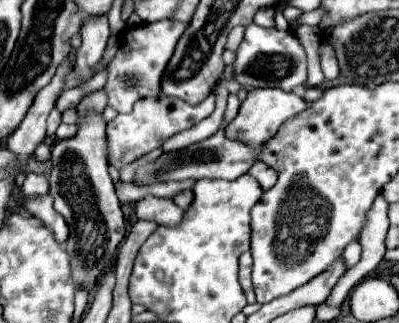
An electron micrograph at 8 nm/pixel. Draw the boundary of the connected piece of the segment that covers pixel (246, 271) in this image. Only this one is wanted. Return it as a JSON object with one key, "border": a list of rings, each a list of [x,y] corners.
{"border":[[[244,252],[240,256],[240,284],[246,292],[246,298],[248,298],[248,304],[254,304],[256,302],[256,296],[254,296],[254,290],[252,290],[252,256],[250,252]]]}

